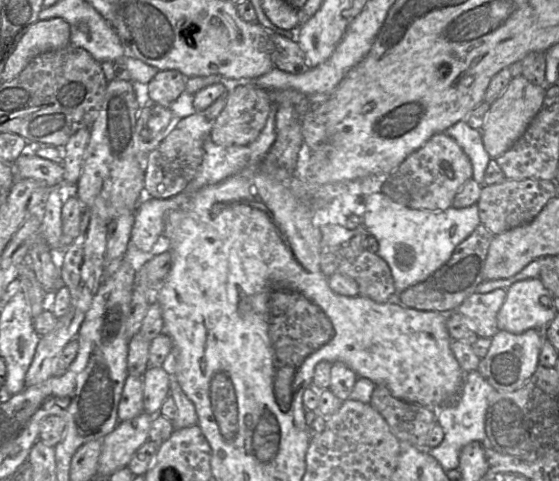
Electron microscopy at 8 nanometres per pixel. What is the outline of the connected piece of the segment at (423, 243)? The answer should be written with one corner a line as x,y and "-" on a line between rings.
380,191
364,198
363,224
368,234
378,241
376,254
389,265
398,295
426,280
443,266
456,246
469,237
481,222
477,204
459,209
451,206
441,211
424,211
398,203

